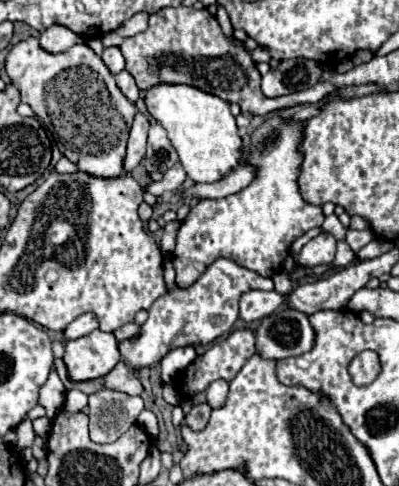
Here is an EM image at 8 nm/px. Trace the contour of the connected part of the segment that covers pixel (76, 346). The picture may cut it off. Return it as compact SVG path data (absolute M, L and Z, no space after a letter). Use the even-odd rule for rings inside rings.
M100 329L90 335L66 341L64 363L72 381L88 381L104 377L120 361L118 341L114 333L104 333Z

